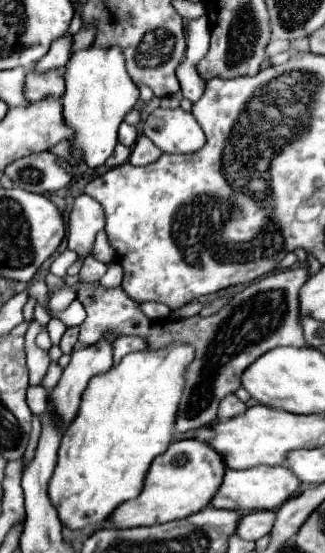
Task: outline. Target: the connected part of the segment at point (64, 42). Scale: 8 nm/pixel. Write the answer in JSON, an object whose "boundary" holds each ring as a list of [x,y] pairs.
{"boundary":[[[60,37],[52,43],[50,51],[36,63],[34,71],[36,73],[46,73],[50,69],[56,69],[56,67],[64,67],[70,59],[70,45],[72,45],[72,37]]]}

